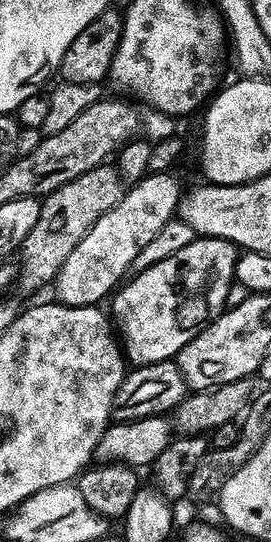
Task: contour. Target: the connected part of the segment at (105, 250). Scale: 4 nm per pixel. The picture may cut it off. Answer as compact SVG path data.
M172 173L148 175L94 225L89 236L77 246L59 271L55 288L58 288L64 305L100 305L101 300L109 298L124 283L127 272L137 264L143 249L164 233L164 227L178 213L183 187L174 176Z

